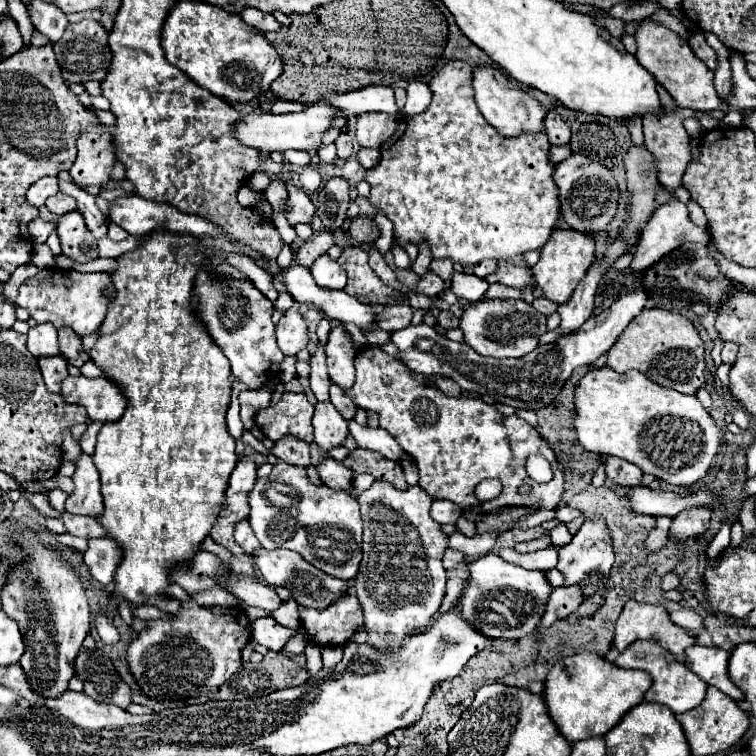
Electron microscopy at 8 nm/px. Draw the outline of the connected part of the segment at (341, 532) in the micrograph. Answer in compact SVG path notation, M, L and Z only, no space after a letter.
M278 462L268 478L258 478L250 492L248 522L262 548L288 548L332 578L352 580L358 572L362 552L362 516L358 500L346 490L312 484L304 466Z

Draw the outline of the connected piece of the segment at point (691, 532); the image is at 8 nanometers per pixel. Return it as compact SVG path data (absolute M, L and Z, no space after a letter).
M698 506L680 512L670 526L670 536L674 538L698 538L708 530L712 510L708 506Z

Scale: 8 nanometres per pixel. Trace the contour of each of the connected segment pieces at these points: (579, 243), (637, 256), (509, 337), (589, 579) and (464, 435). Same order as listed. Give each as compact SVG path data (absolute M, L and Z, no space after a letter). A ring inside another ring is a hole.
M554 230L550 240L540 250L540 260L532 266L532 274L536 284L542 288L542 296L552 300L554 304L564 304L578 282L584 278L588 266L594 262L594 238L590 234L582 234L578 230Z
M672 196L666 204L658 206L656 212L652 214L652 218L648 220L648 224L642 230L638 248L634 250L634 260L632 260L632 270L636 274L640 274L642 270L646 270L650 264L654 264L654 260L660 260L662 256L666 256L668 252L672 252L674 248L678 248L684 242L698 242L698 244L708 244L710 234L706 232L706 228L698 228L694 226L694 222L688 216L688 208L684 202L680 202L676 196Z
M484 298L462 308L460 330L464 332L464 342L470 344L470 348L474 348L482 356L518 358L538 346L538 336L546 332L546 320L544 314L536 312L530 304L526 304L526 310L522 310L520 302L516 300Z
M594 516L592 520L584 520L580 530L574 534L572 542L558 550L558 570L566 576L566 586L580 584L584 596L592 596L600 586L604 586L608 572L614 564L614 550L610 546L610 532L602 516Z
M364 346L356 356L356 382L352 388L346 390L346 394L352 398L352 402L358 408L380 414L380 428L388 430L394 436L394 440L400 444L400 448L414 458L414 462L418 466L418 486L422 490L426 490L426 494L432 500L450 500L450 502L458 504L460 508L472 508L472 506L480 504L474 496L476 484L484 478L498 478L504 488L498 498L484 502L484 512L492 512L492 510L498 510L504 506L536 506L536 504L538 504L538 510L552 510L560 502L564 472L560 470L560 464L556 462L556 456L550 450L548 442L542 440L542 436L536 432L536 428L532 428L532 450L514 450L510 444L510 438L506 434L506 424L504 424L506 418L494 408L494 404L486 404L480 398L446 396L436 386L426 386L426 384L412 380L406 372L408 372L408 368L402 362L398 362L396 358L388 356L382 348ZM530 454L540 454L550 462L550 466L554 470L554 478L550 482L540 484L528 476L526 460ZM522 482L532 486L530 496L518 494L518 486Z

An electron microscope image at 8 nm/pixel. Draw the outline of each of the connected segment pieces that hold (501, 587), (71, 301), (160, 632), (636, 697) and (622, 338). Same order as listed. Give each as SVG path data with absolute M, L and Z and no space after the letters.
M490 552L470 562L468 586L462 592L464 616L490 638L524 638L540 624L552 590L554 586L548 582L546 572L526 570Z
M40 270L34 278L26 280L20 286L20 294L16 298L18 306L24 306L30 310L30 316L36 322L52 322L56 328L60 326L70 326L74 328L80 336L86 336L102 324L110 296L108 290L112 286L112 276L108 272L94 272L94 274L84 274L84 272L66 272L66 270Z
M186 600L174 620L150 620L150 626L128 646L128 664L146 696L156 700L196 698L198 694L206 694L232 678L232 674L242 666L240 650L248 644L250 636L250 622L238 606L198 606L194 600Z
M582 652L550 668L544 684L544 700L560 734L568 742L578 742L592 736L604 736L630 708L642 702L650 684L650 676L642 670L624 670L594 652Z
M644 308L618 336L606 354L606 366L616 372L630 368L646 372L660 386L674 388L682 394L696 394L704 384L704 342L688 318L660 308Z

